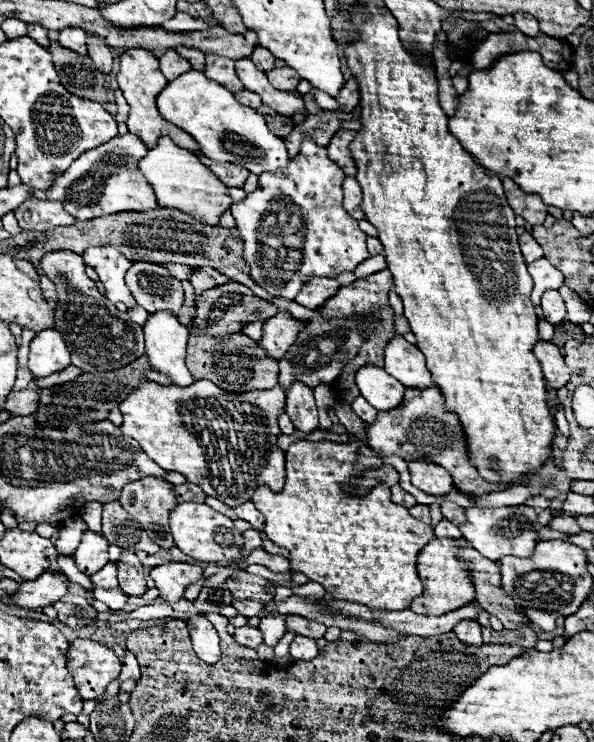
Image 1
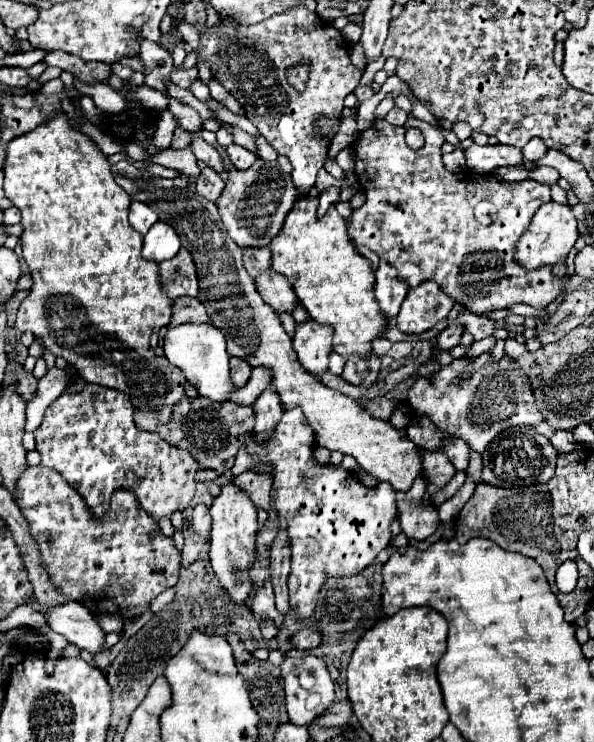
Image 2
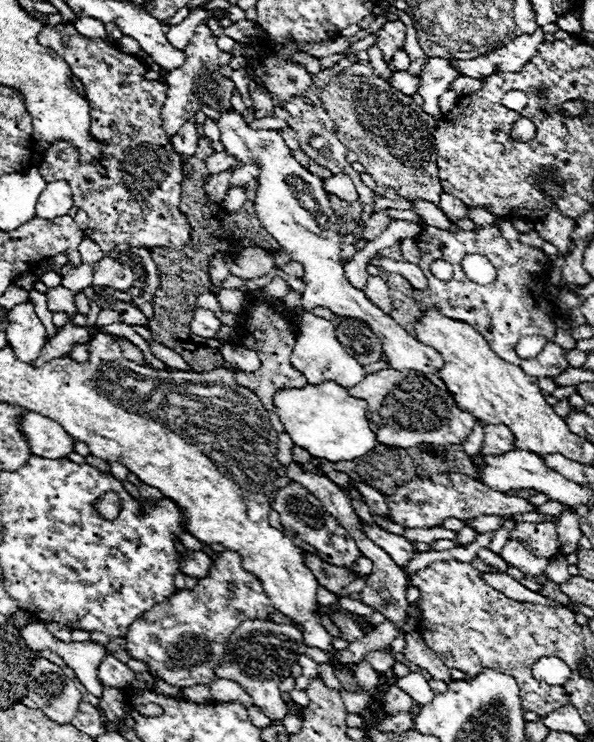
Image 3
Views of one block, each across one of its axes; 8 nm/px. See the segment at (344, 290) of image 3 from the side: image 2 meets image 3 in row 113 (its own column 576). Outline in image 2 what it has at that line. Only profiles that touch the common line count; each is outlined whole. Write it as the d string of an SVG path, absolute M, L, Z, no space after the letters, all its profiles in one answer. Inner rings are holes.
M558 202L542 204L534 214L528 232L520 238L520 242L516 246L516 260L524 268L530 268L530 270L540 268L544 264L556 264L568 256L576 238L578 238L578 228L576 228L576 218L574 218L570 206L558 204Z

